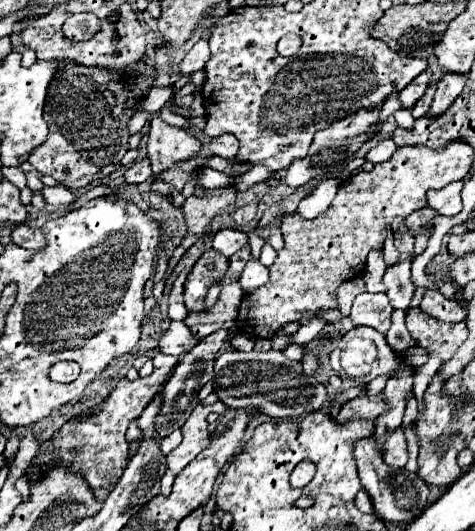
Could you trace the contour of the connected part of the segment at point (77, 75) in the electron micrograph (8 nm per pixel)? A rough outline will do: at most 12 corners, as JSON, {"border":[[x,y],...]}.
{"border":[[61,62],[29,162],[69,190],[121,168],[157,66]]}

